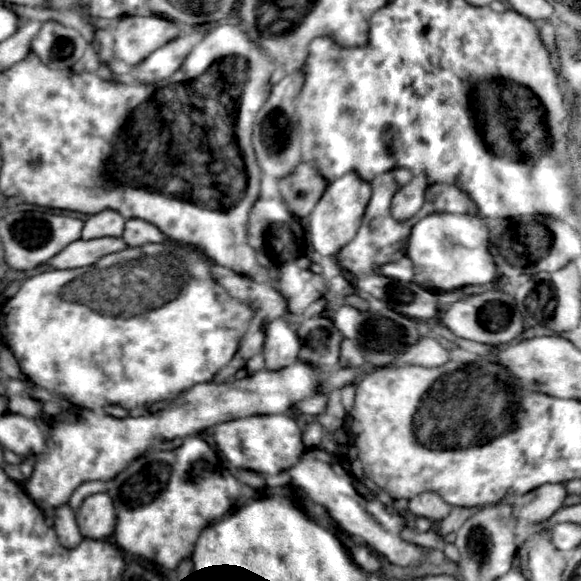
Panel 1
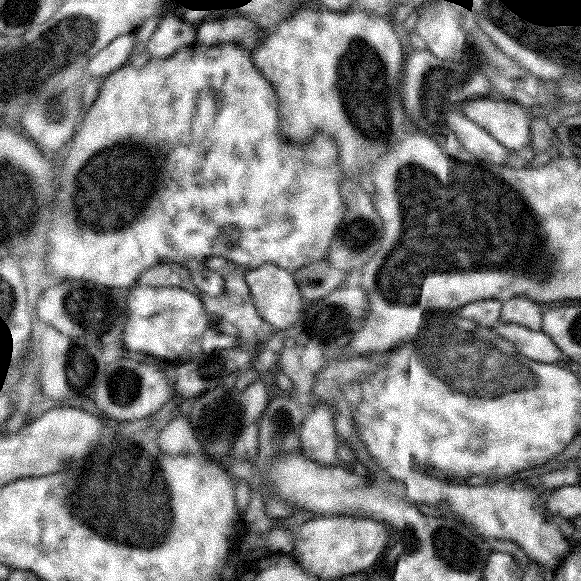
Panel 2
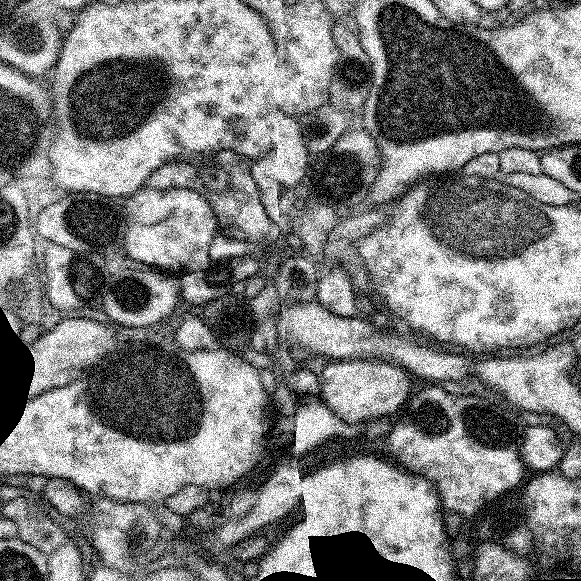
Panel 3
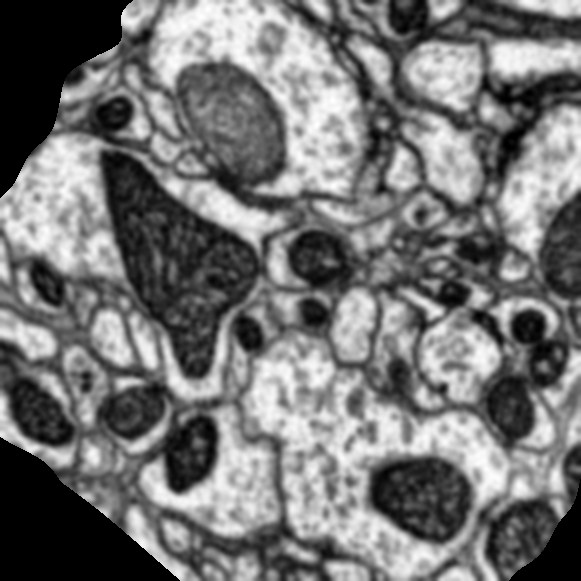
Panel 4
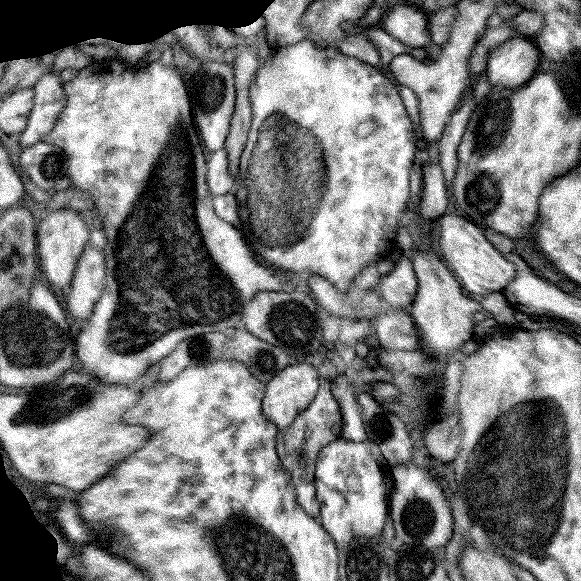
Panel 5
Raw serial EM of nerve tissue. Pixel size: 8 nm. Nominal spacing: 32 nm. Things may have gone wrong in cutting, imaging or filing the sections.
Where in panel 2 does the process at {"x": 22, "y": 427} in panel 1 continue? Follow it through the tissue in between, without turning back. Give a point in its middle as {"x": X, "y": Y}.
{"x": 571, "y": 501}

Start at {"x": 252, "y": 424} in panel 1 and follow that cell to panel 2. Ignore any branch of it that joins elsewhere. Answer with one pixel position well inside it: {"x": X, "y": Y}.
{"x": 335, "y": 548}

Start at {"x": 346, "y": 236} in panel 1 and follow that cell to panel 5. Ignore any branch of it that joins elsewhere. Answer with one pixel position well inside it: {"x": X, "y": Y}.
{"x": 295, "y": 388}

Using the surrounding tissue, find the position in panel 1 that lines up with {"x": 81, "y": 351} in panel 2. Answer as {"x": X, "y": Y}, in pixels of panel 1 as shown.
{"x": 541, "y": 285}

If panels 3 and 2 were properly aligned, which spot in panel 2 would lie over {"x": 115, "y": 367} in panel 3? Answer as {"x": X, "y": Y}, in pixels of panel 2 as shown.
{"x": 93, "y": 463}

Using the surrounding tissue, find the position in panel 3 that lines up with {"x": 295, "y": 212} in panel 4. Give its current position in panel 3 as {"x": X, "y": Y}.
{"x": 381, "y": 196}

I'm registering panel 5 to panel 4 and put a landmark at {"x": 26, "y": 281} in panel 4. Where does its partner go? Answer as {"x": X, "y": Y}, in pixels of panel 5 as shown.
{"x": 39, "y": 153}

